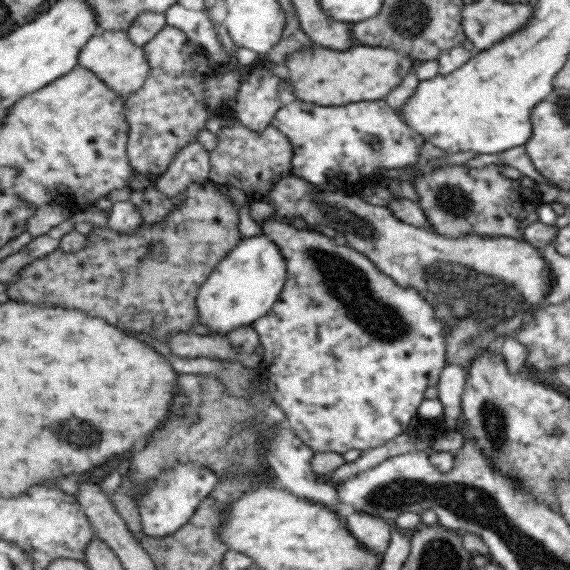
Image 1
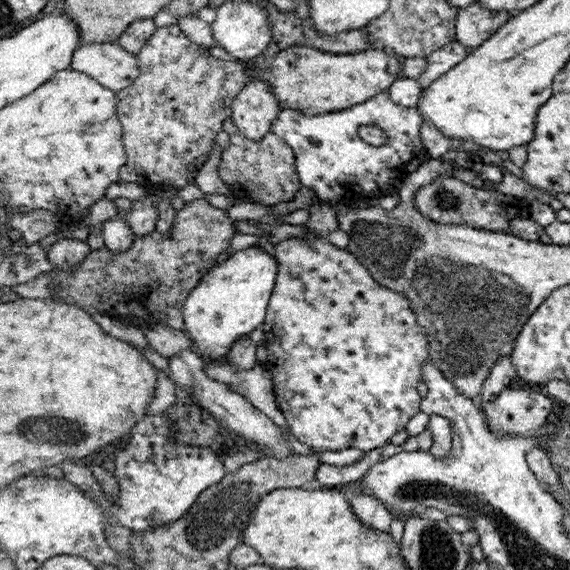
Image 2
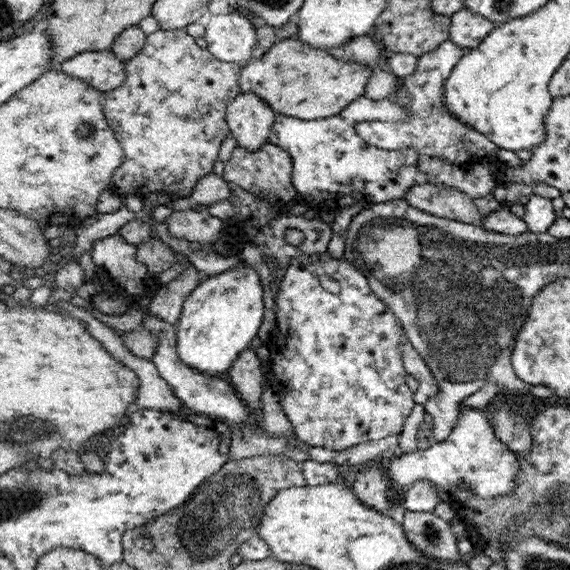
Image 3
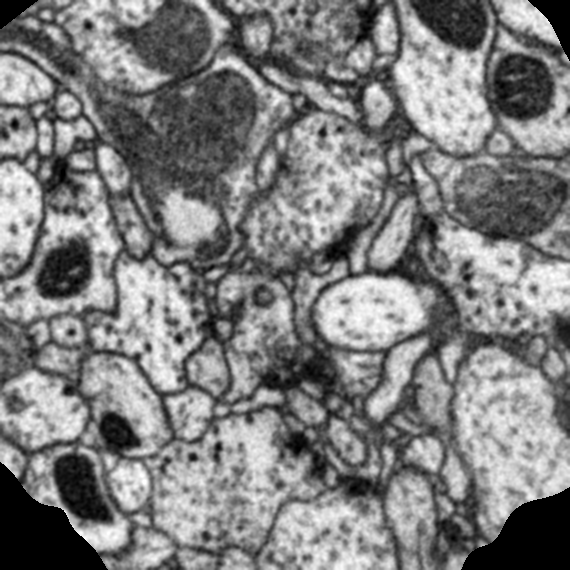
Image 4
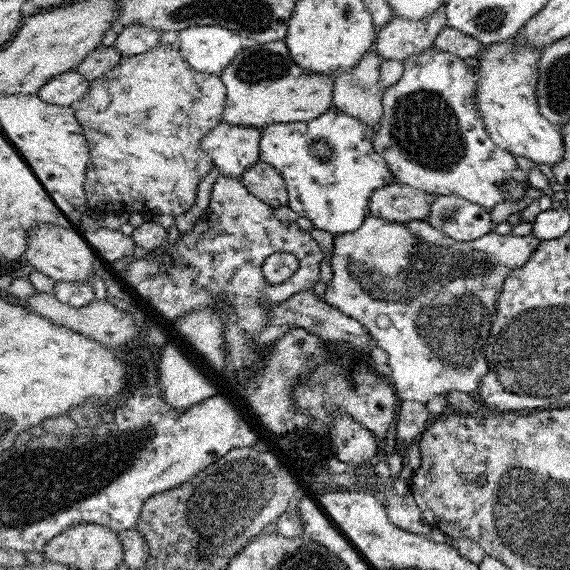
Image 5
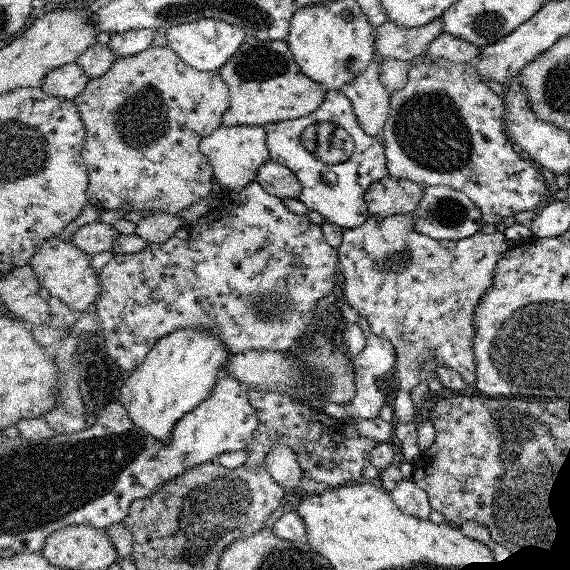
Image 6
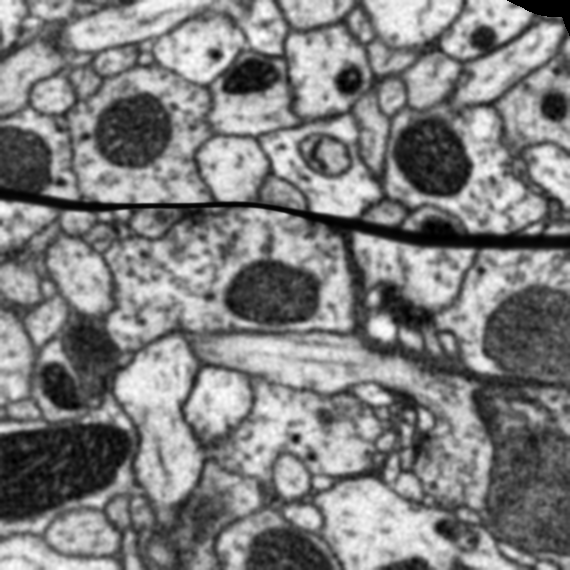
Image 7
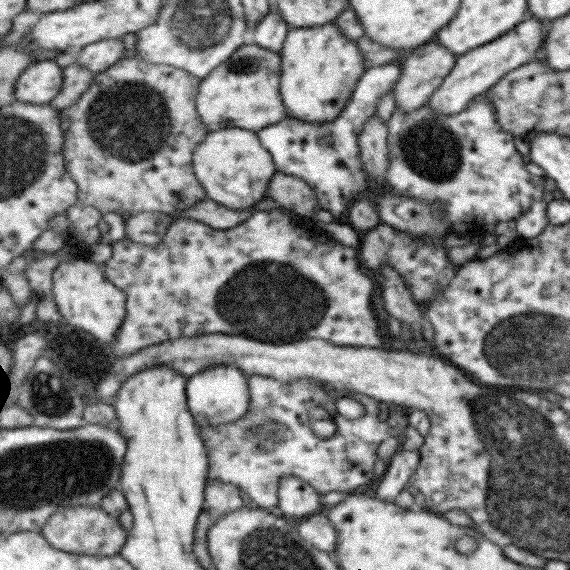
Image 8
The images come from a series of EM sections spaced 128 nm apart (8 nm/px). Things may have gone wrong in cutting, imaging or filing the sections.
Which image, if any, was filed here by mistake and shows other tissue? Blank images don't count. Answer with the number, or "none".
none

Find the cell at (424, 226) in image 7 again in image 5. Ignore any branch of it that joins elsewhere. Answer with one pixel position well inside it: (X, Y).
(463, 220)

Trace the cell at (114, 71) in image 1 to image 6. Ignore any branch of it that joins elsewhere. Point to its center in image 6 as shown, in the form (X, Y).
(70, 82)

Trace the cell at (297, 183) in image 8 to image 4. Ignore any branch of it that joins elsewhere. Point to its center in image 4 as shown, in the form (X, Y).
(206, 366)

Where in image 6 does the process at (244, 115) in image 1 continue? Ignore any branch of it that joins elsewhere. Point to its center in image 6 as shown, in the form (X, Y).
(236, 152)

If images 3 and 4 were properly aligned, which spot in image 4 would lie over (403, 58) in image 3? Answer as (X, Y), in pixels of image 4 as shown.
(33, 331)

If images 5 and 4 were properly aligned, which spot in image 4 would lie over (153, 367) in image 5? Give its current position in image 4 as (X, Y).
(456, 345)

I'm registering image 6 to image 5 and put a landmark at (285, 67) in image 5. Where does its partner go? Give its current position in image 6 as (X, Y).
(290, 63)

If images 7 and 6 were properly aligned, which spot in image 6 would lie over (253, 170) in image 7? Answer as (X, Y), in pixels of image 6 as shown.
(253, 164)

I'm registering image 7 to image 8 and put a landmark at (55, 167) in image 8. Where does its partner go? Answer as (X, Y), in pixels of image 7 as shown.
(54, 182)

